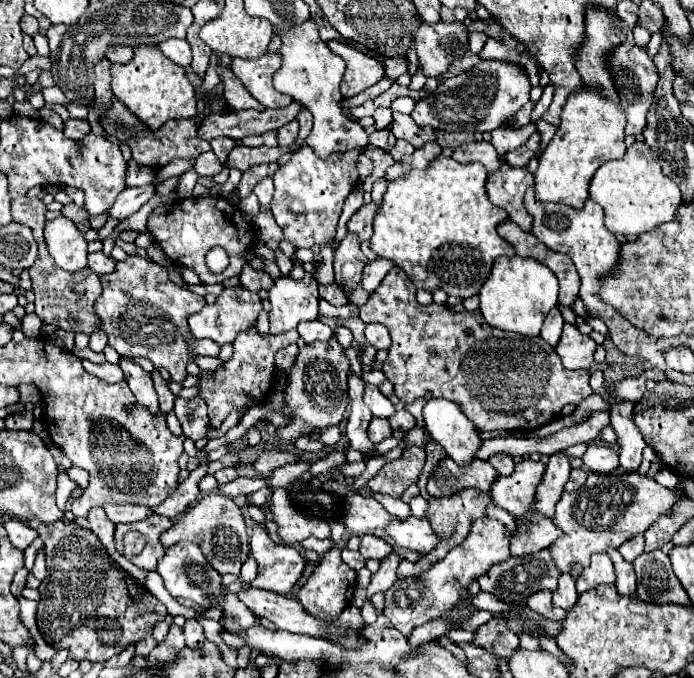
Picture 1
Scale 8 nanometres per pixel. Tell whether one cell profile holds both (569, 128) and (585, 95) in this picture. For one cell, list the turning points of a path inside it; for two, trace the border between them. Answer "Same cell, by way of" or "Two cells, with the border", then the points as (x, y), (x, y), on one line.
Same cell, by way of (574, 113)

